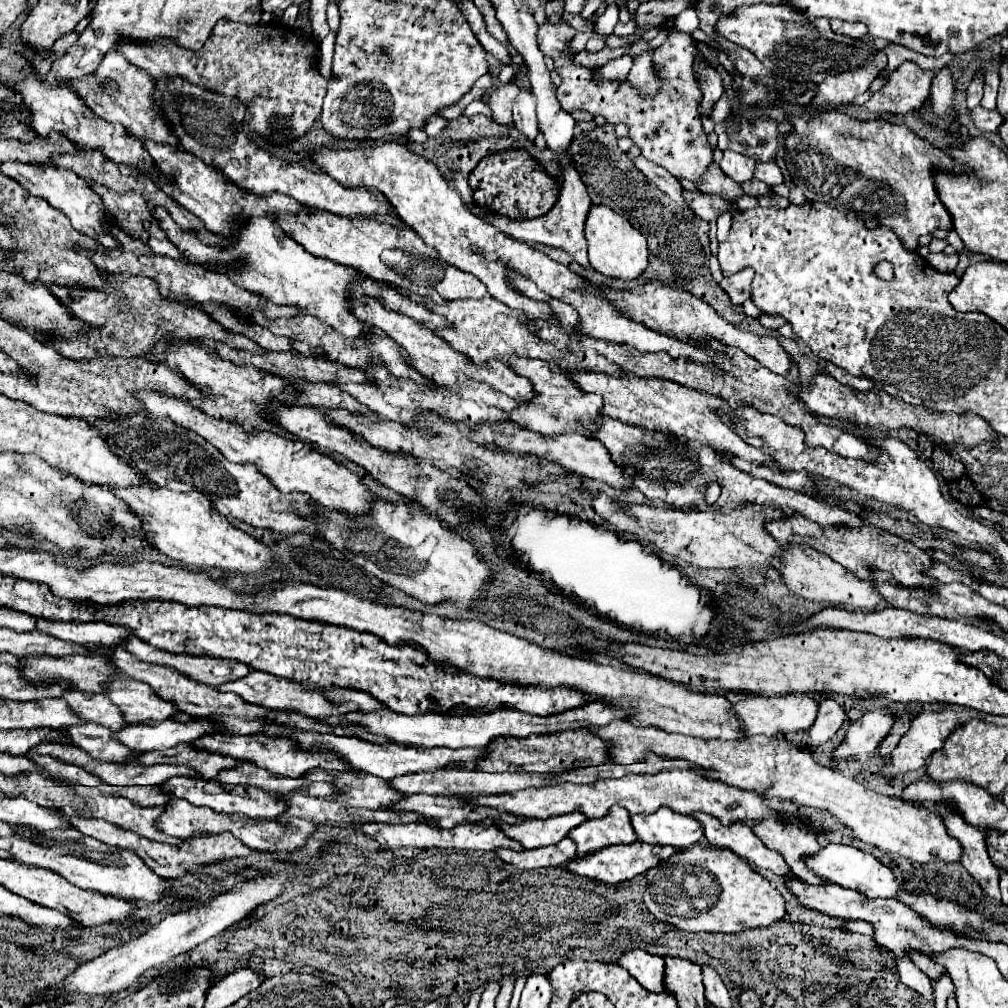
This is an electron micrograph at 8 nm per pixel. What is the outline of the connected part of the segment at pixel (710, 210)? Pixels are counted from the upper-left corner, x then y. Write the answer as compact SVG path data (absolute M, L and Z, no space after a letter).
M683 190L683 198L685 202L691 206L691 210L703 218L703 220L713 220L721 214L721 204L717 198L713 198L711 194L703 194L703 192L691 192L691 190Z

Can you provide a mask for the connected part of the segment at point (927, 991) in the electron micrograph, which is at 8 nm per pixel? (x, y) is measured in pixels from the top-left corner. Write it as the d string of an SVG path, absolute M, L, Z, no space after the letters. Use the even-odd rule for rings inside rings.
M891 954L893 962L895 962L895 972L899 974L901 978L901 984L905 984L907 988L919 992L919 996L925 996L927 1002L933 1002L933 986L931 986L931 980L917 970L917 966L913 966L911 960L907 958L899 958L895 954Z

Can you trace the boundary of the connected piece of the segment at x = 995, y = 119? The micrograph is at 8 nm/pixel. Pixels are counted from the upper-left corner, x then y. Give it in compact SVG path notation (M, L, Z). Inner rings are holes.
M977 106L973 112L971 112L971 118L975 122L975 126L981 130L981 132L997 132L997 128L1001 126L1003 122L1003 116L999 116L997 110L987 110L983 106Z

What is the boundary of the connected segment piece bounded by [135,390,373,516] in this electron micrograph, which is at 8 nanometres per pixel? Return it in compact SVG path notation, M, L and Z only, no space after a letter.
M139 390L135 392L135 398L139 398L139 402L143 402L143 408L159 418L169 418L175 424L203 436L209 444L213 444L227 460L237 462L237 464L247 464L247 462L255 462L257 468L271 480L271 484L275 484L281 492L303 492L309 494L319 506L325 506L329 510L341 510L347 514L365 514L369 508L369 500L373 496L373 492L367 490L367 486L363 486L359 480L359 474L347 470L345 466L333 462L329 456L319 454L315 450L311 450L309 444L299 442L299 440L289 440L283 438L279 434L273 432L251 432L247 434L243 426L239 426L237 422L229 422L229 420L219 420L219 418L211 418L205 412L193 408L189 402L173 398L173 396L165 396L165 394L157 394L151 390Z

